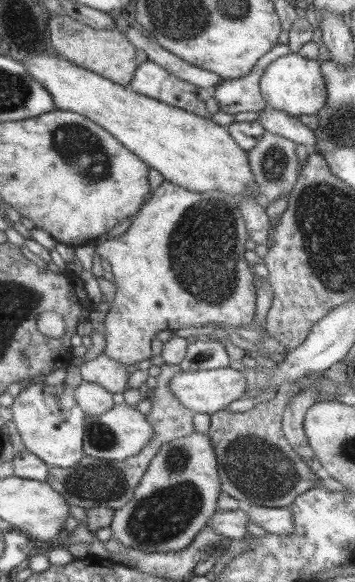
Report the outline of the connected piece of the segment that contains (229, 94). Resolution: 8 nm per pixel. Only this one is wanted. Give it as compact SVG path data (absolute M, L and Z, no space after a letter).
M276 43L254 63L248 74L235 79L222 79L215 84L211 93L218 103L218 111L234 115L268 108L259 91L259 78L270 61L288 52L287 44Z

